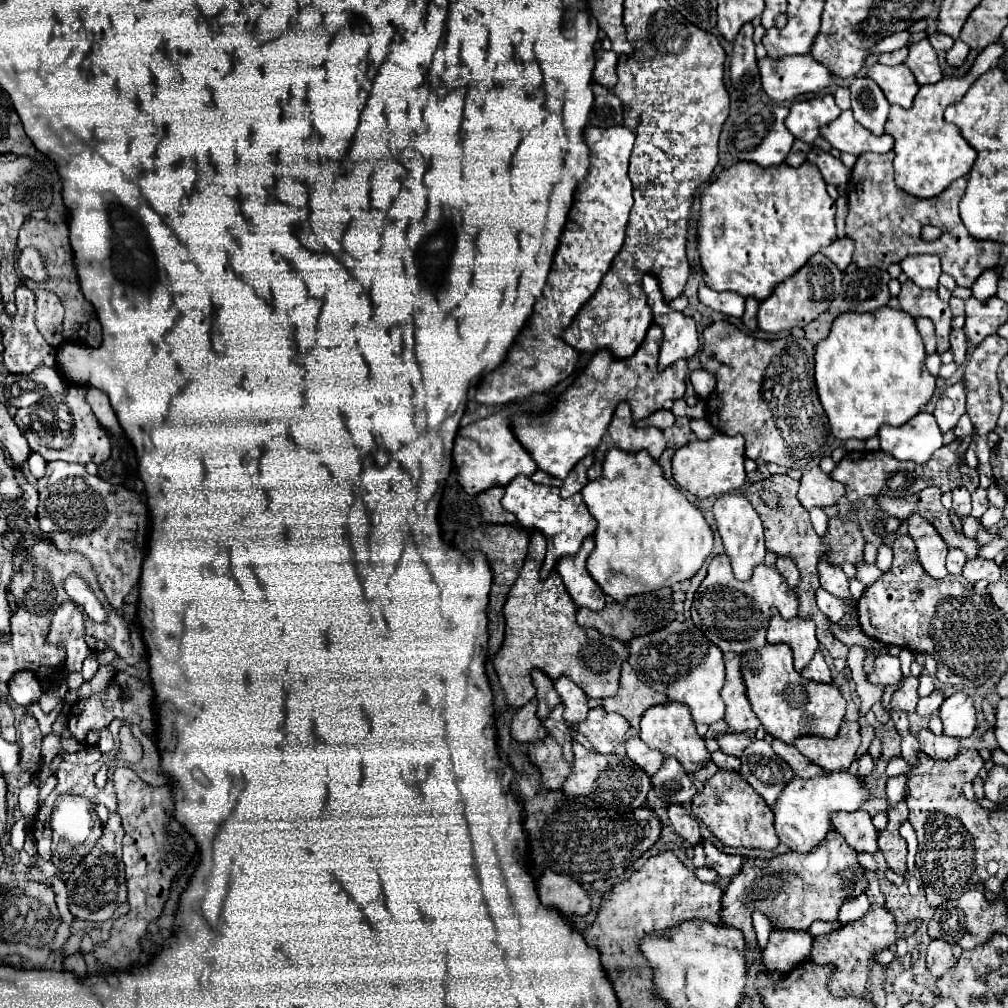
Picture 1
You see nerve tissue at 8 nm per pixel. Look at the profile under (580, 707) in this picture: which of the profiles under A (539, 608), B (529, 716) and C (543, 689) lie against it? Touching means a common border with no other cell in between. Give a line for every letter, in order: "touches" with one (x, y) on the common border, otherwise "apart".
A: touches (574, 682)
B: apart
C: touches (557, 692)

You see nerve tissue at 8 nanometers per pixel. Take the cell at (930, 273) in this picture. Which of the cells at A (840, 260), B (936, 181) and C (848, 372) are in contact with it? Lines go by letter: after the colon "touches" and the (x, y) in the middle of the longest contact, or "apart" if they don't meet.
A: apart
B: apart
C: apart

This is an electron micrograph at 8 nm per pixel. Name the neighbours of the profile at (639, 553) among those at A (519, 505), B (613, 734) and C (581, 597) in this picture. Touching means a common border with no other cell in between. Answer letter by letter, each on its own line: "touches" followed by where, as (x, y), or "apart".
A: touches (590, 512)
B: apart
C: touches (589, 570)

